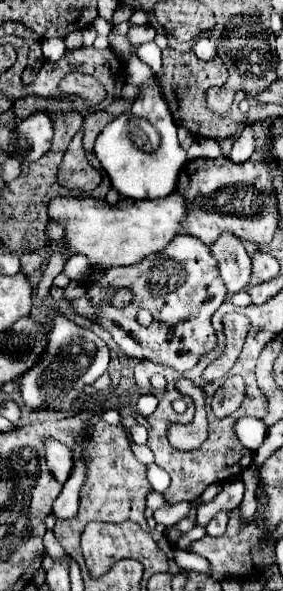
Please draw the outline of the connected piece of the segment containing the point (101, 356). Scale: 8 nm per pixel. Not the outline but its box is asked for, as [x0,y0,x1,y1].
[21,314,109,412]

